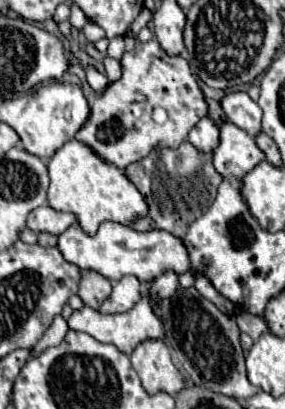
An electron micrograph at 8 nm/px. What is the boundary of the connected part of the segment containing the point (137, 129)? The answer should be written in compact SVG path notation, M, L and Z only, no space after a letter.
M135 36L135 48L131 52L125 52L119 62L123 68L123 78L111 82L103 96L93 102L93 114L89 116L89 122L75 134L75 138L87 144L107 164L125 170L131 162L143 160L155 146L179 146L187 138L187 132L199 122L199 118L207 114L207 104L195 78L191 76L187 60L183 60L181 56L169 58L155 38L141 42Z

